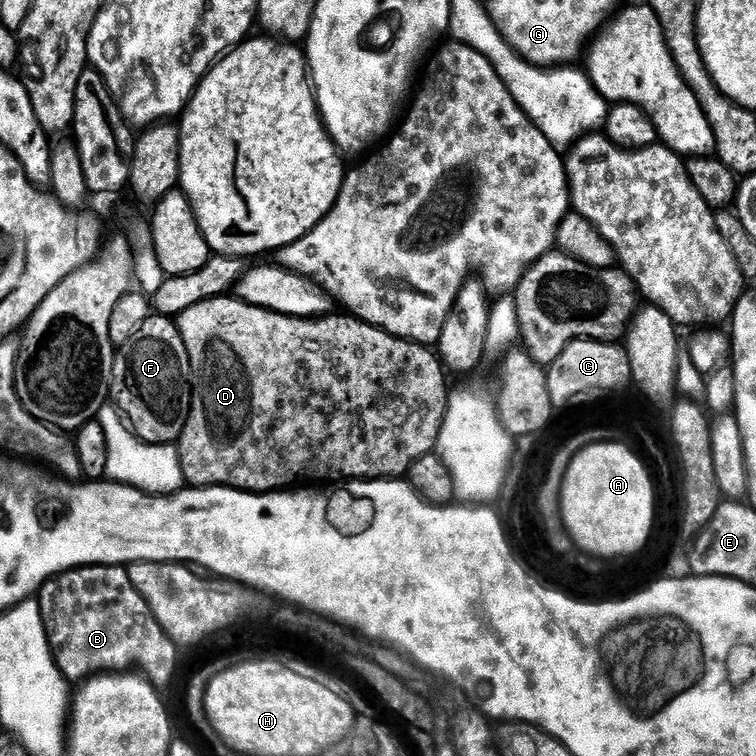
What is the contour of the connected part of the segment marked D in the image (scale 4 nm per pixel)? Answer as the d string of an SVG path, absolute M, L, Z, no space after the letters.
M225 294L215 296L212 300L203 300L194 306L190 306L190 310L186 310L178 318L178 327L182 334L182 342L186 342L186 354L188 355L188 366L190 369L190 383L192 385L192 405L190 406L190 414L186 426L182 430L178 441L178 451L180 453L180 465L182 466L182 474L185 481L189 485L198 488L236 488L239 492L255 492L257 494L267 494L270 492L278 492L281 490L291 489L299 480L320 480L316 482L351 482L354 480L390 480L400 478L407 473L408 468L418 458L429 455L437 447L440 439L440 428L443 426L444 416L447 413L448 399L450 395L450 387L444 381L445 365L441 358L431 347L416 344L413 340L404 340L400 336L392 336L386 330L376 328L372 324L367 324L364 320L357 320L351 314L340 314L344 316L332 316L333 314L321 315L319 318L305 318L300 315L284 315L280 312L273 312L268 308L258 308L254 305L245 304L243 301L233 298L231 295Z

